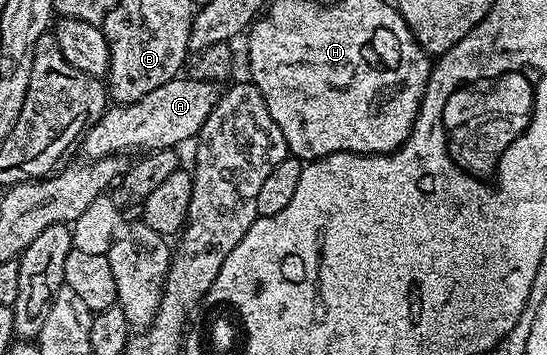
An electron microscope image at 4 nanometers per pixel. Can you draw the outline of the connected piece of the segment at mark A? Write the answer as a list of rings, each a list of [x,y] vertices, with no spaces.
[[[177,76],[171,78],[166,84],[162,84],[162,88],[154,88],[154,92],[146,92],[146,96],[142,96],[142,100],[131,102],[125,106],[116,104],[104,111],[99,120],[88,127],[82,138],[82,146],[84,142],[84,158],[95,160],[98,158],[107,158],[115,155],[117,152],[128,152],[131,146],[137,146],[140,152],[150,150],[170,150],[173,148],[183,147],[183,142],[191,143],[193,139],[199,135],[202,124],[206,124],[208,114],[216,106],[218,97],[218,88],[216,82],[205,82],[203,78],[195,76]]]

